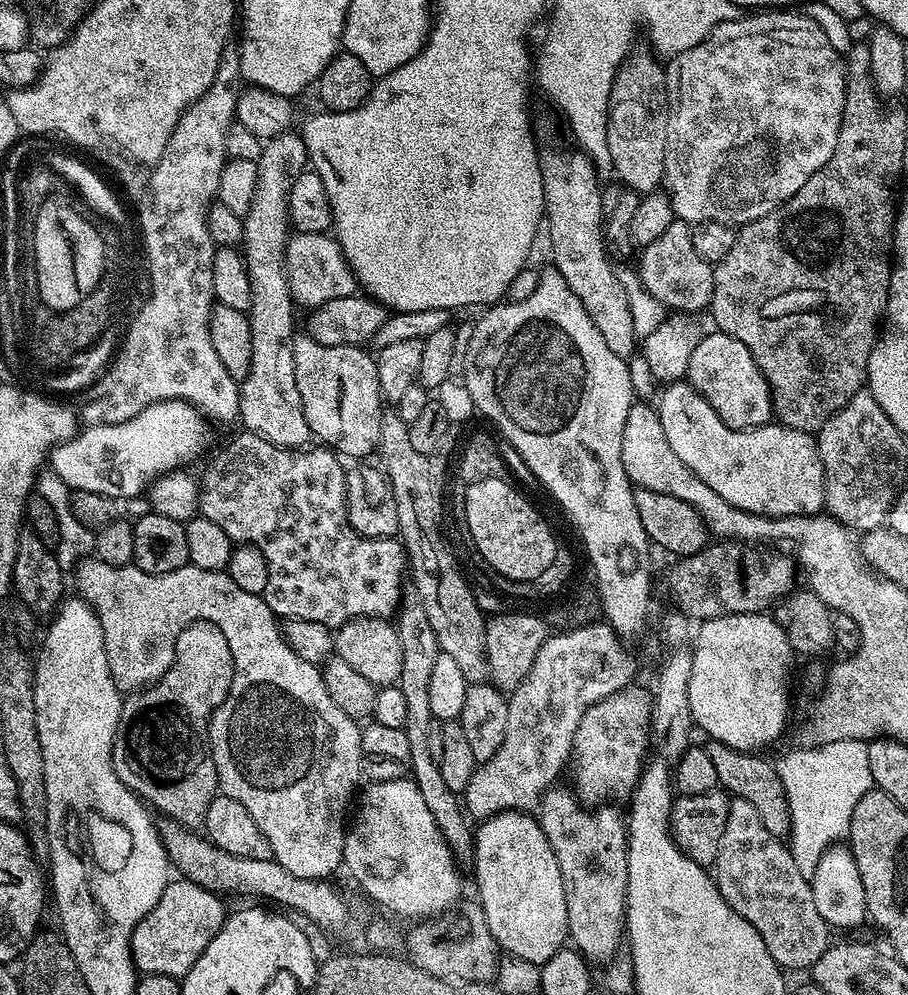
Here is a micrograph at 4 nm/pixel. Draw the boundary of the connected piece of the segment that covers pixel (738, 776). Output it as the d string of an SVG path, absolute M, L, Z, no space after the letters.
M708 740L703 745L706 754L714 761L714 771L718 773L718 785L733 797L746 799L758 810L762 823L770 833L778 837L787 837L790 830L790 810L782 782L776 773L775 763L770 759L763 760L763 755L756 752L739 752L717 740Z

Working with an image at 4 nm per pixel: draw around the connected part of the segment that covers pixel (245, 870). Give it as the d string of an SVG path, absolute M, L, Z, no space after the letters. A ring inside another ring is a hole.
M165 819L159 825L160 841L168 852L169 861L174 865L181 877L192 880L212 892L242 892L250 896L265 896L276 904L285 904L292 912L301 912L316 924L321 933L329 932L332 936L345 936L351 946L365 953L395 953L396 947L401 947L402 936L396 933L396 928L388 920L358 920L350 916L348 904L342 893L334 888L328 880L307 880L298 878L298 874L290 874L286 866L271 858L238 858L226 850L222 850L205 838L199 831L187 832L183 823Z

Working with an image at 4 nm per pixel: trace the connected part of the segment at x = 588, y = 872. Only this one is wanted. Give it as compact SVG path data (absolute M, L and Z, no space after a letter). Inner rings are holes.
M553 786L545 792L538 805L538 819L542 834L546 834L546 842L550 842L550 850L554 850L554 858L558 858L558 870L562 870L562 886L566 890L566 914L568 915L568 934L571 943L577 952L583 954L584 959L589 965L599 966L607 965L609 962L617 959L616 951L622 948L622 941L626 936L626 897L628 894L628 833L626 831L625 817L614 809L614 806L582 806L577 793L571 787L560 788Z

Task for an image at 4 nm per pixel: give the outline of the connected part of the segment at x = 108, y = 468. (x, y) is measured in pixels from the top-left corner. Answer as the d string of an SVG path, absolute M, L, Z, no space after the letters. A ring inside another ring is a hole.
M163 400L146 406L134 418L117 424L93 424L63 440L50 453L50 468L72 490L123 498L145 491L165 472L188 466L208 438L209 421L184 400Z

